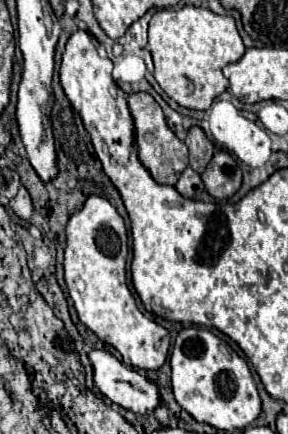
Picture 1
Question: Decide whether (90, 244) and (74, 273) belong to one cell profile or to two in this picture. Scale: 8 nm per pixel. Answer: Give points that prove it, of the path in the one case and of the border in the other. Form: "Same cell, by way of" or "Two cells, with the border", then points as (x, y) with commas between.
Same cell, by way of (79, 266)

